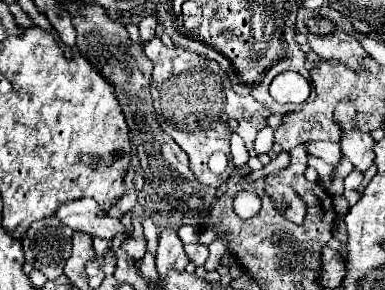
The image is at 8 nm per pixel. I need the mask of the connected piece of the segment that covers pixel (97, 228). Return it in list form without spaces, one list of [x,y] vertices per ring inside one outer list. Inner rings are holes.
[[[93,198],[69,200],[55,210],[55,218],[59,218],[65,226],[111,240],[117,232],[125,232],[121,220],[111,218],[109,214],[101,214],[99,204]]]

